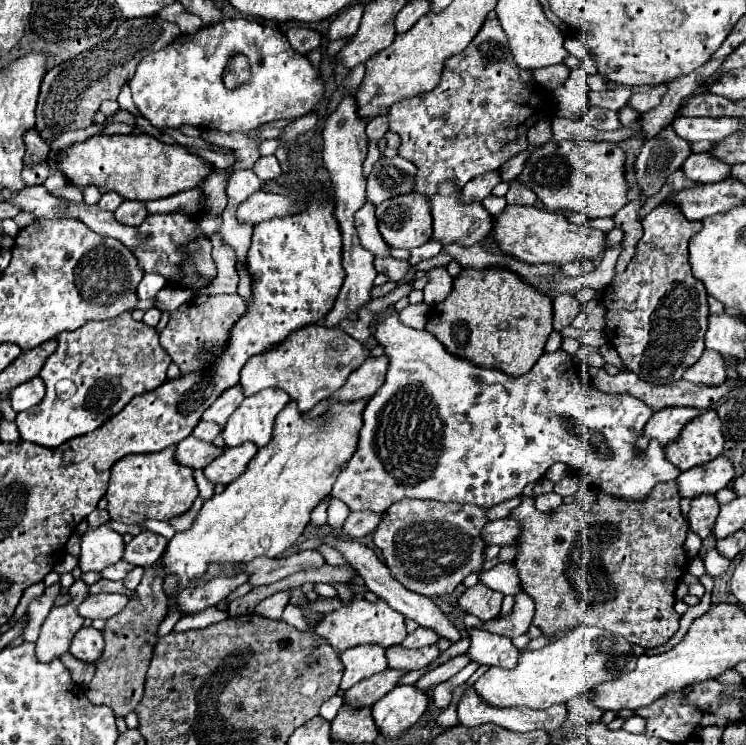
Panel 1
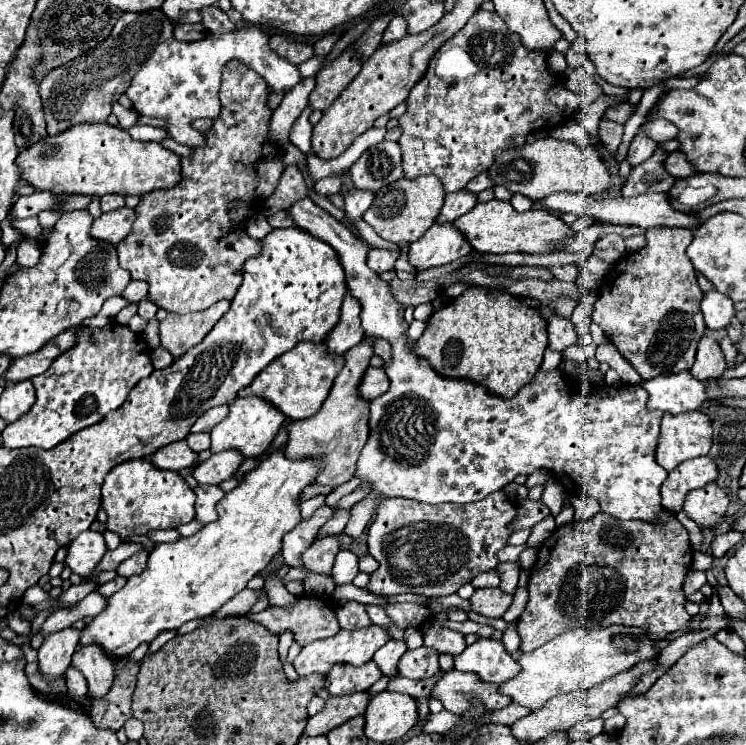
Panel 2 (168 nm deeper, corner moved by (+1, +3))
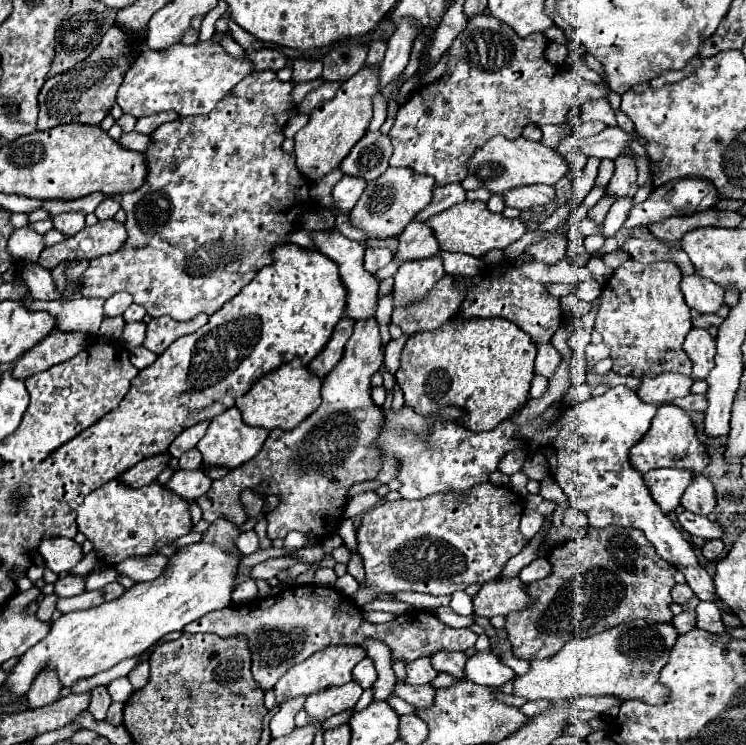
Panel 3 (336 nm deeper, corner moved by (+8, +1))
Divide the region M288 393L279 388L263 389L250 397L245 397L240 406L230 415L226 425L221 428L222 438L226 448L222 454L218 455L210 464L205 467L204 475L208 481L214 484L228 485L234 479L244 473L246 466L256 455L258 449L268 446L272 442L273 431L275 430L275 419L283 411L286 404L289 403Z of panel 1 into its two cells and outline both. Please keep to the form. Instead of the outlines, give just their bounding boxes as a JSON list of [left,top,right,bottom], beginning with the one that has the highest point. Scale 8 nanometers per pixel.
[[221,388,289,448],[203,442,258,486]]

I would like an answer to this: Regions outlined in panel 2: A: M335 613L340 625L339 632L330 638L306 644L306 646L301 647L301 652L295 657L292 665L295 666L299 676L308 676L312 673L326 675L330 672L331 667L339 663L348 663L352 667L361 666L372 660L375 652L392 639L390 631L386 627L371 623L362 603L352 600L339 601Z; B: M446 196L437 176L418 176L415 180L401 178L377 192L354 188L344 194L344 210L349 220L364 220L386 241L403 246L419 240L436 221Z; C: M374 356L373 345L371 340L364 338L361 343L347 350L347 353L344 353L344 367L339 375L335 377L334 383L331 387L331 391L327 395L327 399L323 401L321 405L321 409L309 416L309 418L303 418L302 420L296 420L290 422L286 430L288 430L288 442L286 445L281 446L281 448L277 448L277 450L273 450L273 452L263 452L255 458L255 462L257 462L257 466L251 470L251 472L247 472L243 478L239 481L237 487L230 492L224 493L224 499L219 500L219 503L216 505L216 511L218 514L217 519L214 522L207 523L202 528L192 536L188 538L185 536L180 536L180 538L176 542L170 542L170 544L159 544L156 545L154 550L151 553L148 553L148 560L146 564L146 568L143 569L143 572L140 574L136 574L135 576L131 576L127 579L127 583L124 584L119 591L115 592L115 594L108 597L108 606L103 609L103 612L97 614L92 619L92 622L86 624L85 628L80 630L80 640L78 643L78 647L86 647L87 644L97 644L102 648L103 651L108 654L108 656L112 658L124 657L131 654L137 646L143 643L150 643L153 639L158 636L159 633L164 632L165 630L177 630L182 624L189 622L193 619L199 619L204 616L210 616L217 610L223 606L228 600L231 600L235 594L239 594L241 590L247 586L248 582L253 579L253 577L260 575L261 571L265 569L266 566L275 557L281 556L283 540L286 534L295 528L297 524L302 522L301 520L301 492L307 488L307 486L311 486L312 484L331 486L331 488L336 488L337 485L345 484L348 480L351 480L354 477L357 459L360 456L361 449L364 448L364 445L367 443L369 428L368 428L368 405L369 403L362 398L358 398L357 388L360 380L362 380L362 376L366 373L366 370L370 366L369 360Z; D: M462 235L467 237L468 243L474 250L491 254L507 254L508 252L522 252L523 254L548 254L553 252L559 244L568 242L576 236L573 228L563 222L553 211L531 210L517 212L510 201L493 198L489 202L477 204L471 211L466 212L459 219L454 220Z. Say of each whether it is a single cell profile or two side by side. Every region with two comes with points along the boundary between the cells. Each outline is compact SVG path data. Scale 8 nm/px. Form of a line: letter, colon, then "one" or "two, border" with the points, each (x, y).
A: two, border (371, 623), (359, 628), (340, 629)
B: two, border (374, 193), (370, 204), (362, 215), (362, 219)
C: two, border (286, 445), (285, 454), (289, 457), (320, 456), (324, 460), (316, 475), (316, 482)
D: one

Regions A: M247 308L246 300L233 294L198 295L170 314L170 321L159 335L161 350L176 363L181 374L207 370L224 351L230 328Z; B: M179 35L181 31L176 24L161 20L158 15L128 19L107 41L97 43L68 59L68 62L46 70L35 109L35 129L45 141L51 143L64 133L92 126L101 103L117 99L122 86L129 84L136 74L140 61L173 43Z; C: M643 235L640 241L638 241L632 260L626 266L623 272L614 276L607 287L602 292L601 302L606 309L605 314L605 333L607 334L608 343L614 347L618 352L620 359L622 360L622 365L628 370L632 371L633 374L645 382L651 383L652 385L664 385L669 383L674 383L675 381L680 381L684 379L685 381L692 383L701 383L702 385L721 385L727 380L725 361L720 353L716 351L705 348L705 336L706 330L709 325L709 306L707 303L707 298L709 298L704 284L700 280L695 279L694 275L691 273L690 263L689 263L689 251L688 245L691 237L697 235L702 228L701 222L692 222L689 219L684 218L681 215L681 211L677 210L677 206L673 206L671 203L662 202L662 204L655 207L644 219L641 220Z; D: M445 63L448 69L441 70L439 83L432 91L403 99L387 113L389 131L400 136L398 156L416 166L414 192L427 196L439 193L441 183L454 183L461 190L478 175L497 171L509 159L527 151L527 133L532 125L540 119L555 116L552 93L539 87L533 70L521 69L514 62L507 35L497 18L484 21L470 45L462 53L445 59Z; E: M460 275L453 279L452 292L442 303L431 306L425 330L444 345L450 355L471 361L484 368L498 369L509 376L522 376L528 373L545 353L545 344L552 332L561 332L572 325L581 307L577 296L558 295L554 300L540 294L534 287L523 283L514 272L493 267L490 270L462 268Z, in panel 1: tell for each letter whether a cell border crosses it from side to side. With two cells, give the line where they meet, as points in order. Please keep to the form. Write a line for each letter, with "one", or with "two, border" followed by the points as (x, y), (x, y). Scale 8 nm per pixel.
A: one
B: one
C: two, border (705, 348), (697, 361), (683, 373), (683, 377)
D: one
E: two, border (553, 300), (552, 316), (553, 331)

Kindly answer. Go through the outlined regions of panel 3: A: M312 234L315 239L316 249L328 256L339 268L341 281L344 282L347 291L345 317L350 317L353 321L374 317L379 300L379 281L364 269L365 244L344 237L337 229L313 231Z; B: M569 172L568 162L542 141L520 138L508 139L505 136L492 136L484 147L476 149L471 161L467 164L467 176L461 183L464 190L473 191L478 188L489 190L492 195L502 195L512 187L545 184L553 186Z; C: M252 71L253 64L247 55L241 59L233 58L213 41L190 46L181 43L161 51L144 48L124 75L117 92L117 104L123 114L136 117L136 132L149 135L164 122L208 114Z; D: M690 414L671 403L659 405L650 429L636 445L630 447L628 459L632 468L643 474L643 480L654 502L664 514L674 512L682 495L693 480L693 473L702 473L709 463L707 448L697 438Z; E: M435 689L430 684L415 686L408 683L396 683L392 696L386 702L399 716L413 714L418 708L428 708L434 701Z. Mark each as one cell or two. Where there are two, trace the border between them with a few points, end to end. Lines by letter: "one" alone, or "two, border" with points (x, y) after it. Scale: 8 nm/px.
A: one
B: one
C: two, border (178, 117), (171, 110), (164, 110), (149, 115), (141, 115), (137, 119)
D: two, border (692, 473), (689, 469), (662, 467), (651, 469), (643, 475)
E: two, border (392, 696), (397, 695), (417, 708)

